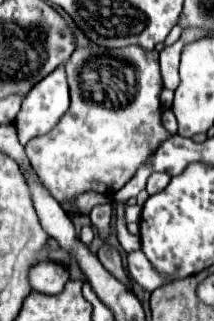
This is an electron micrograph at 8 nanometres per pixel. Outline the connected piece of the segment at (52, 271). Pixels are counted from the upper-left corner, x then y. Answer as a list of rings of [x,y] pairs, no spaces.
[[[43,260],[29,272],[31,288],[43,294],[59,294],[69,280],[69,270],[53,260]]]

